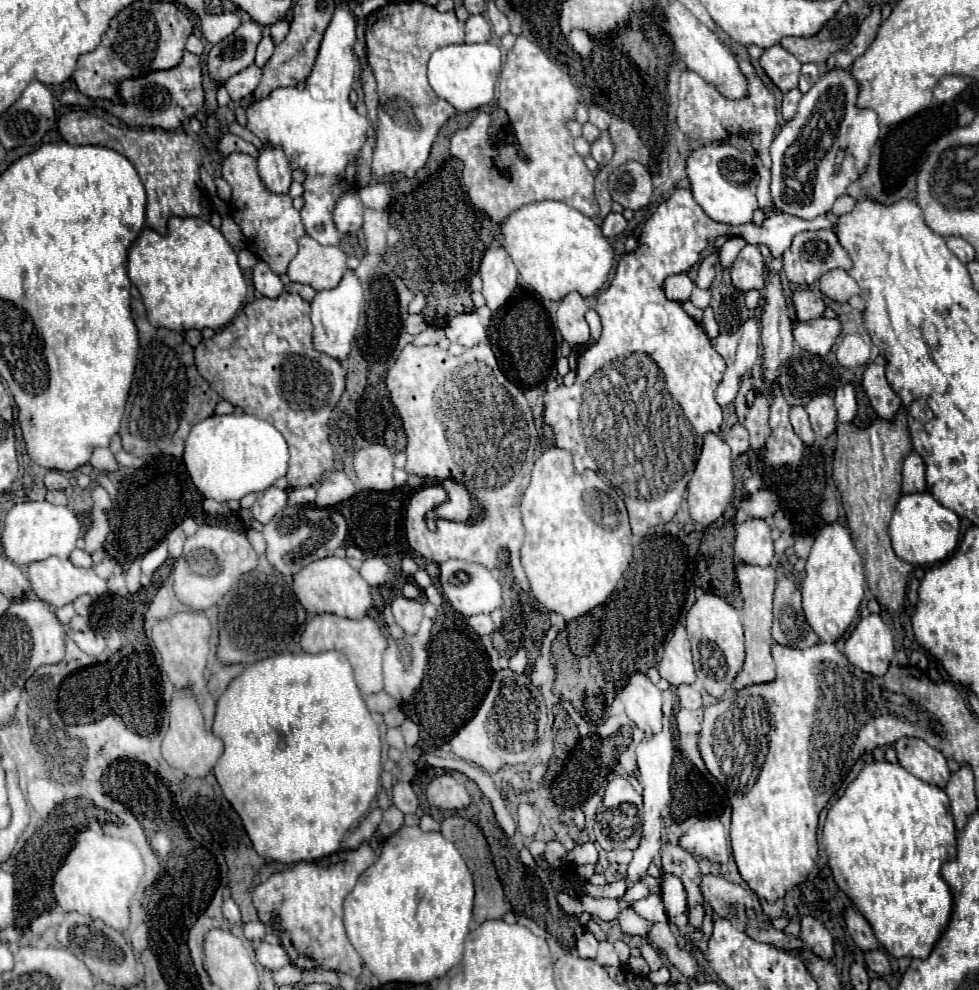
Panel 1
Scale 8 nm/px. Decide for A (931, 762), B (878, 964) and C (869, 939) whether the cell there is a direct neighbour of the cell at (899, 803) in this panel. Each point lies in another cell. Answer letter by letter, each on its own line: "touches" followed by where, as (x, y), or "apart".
A: touches (918, 777)
B: touches (885, 952)
C: touches (869, 923)

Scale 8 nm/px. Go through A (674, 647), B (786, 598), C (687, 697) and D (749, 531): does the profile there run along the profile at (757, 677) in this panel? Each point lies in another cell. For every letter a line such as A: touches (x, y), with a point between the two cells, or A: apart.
A: apart
B: touches (771, 606)
C: apart
D: touches (753, 564)

